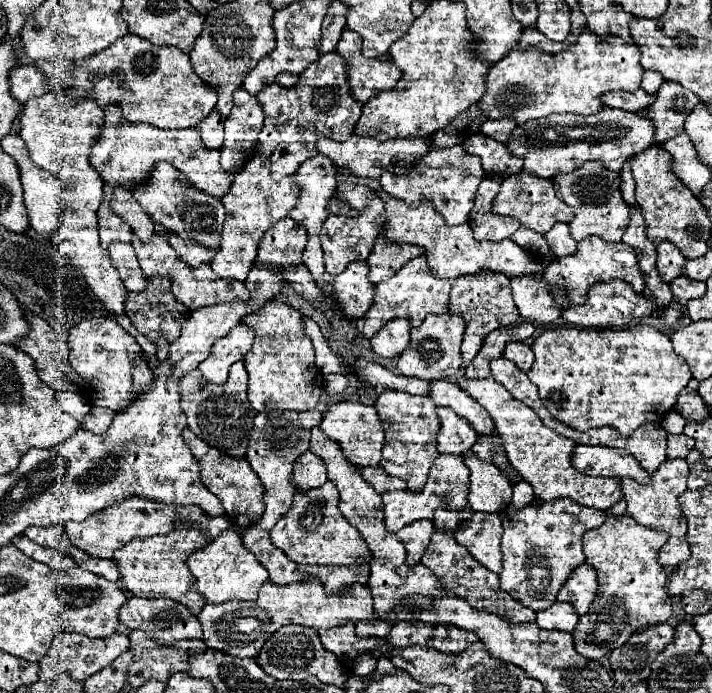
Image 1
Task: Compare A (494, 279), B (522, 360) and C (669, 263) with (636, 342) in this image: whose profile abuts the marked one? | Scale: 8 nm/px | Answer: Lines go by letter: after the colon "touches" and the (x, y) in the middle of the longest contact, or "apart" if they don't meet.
A: apart
B: touches (533, 360)
C: apart

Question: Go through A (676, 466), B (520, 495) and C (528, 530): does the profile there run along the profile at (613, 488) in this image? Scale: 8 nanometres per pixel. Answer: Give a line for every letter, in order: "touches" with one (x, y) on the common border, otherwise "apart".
A: touches (621, 490)
B: touches (529, 484)
C: touches (577, 503)

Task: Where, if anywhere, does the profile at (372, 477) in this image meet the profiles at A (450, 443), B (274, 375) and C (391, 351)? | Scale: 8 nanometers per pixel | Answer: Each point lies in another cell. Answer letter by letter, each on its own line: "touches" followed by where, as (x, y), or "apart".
A: apart
B: apart
C: apart

